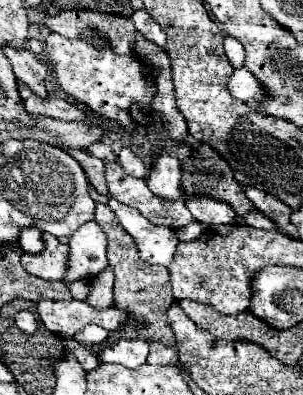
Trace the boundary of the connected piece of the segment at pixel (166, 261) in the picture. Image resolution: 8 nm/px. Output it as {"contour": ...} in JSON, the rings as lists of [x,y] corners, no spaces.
{"contour":[[[109,198],[107,206],[115,212],[121,226],[133,236],[133,240],[137,242],[139,254],[145,262],[161,264],[161,266],[169,266],[173,262],[173,254],[179,243],[173,230],[149,224],[149,220],[145,220],[145,216],[141,216],[141,212],[137,212],[135,208],[129,208],[113,198]]]}

